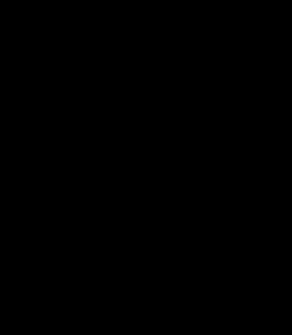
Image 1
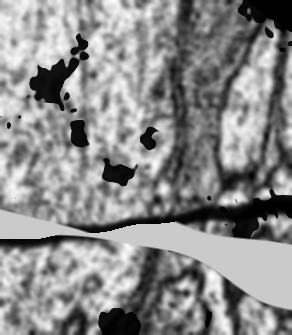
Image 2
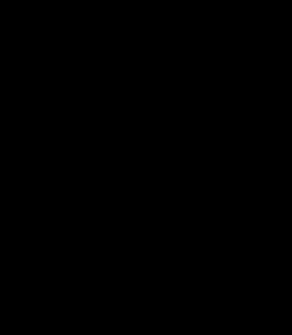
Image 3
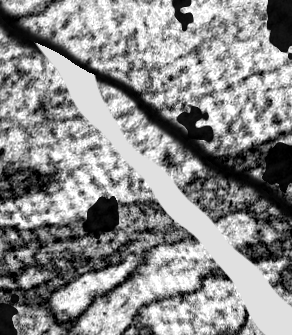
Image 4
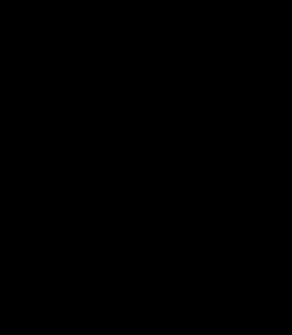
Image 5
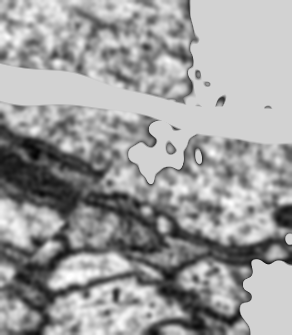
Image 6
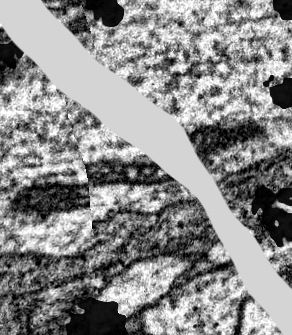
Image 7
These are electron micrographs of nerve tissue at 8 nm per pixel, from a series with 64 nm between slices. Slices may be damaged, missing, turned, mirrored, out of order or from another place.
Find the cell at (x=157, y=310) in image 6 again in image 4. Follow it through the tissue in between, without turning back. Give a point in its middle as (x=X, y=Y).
(x=223, y=305)

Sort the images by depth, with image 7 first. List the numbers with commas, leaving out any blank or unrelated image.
7, 4, 2, 6

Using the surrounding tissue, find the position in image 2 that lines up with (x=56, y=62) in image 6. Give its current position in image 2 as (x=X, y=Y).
(x=121, y=70)

